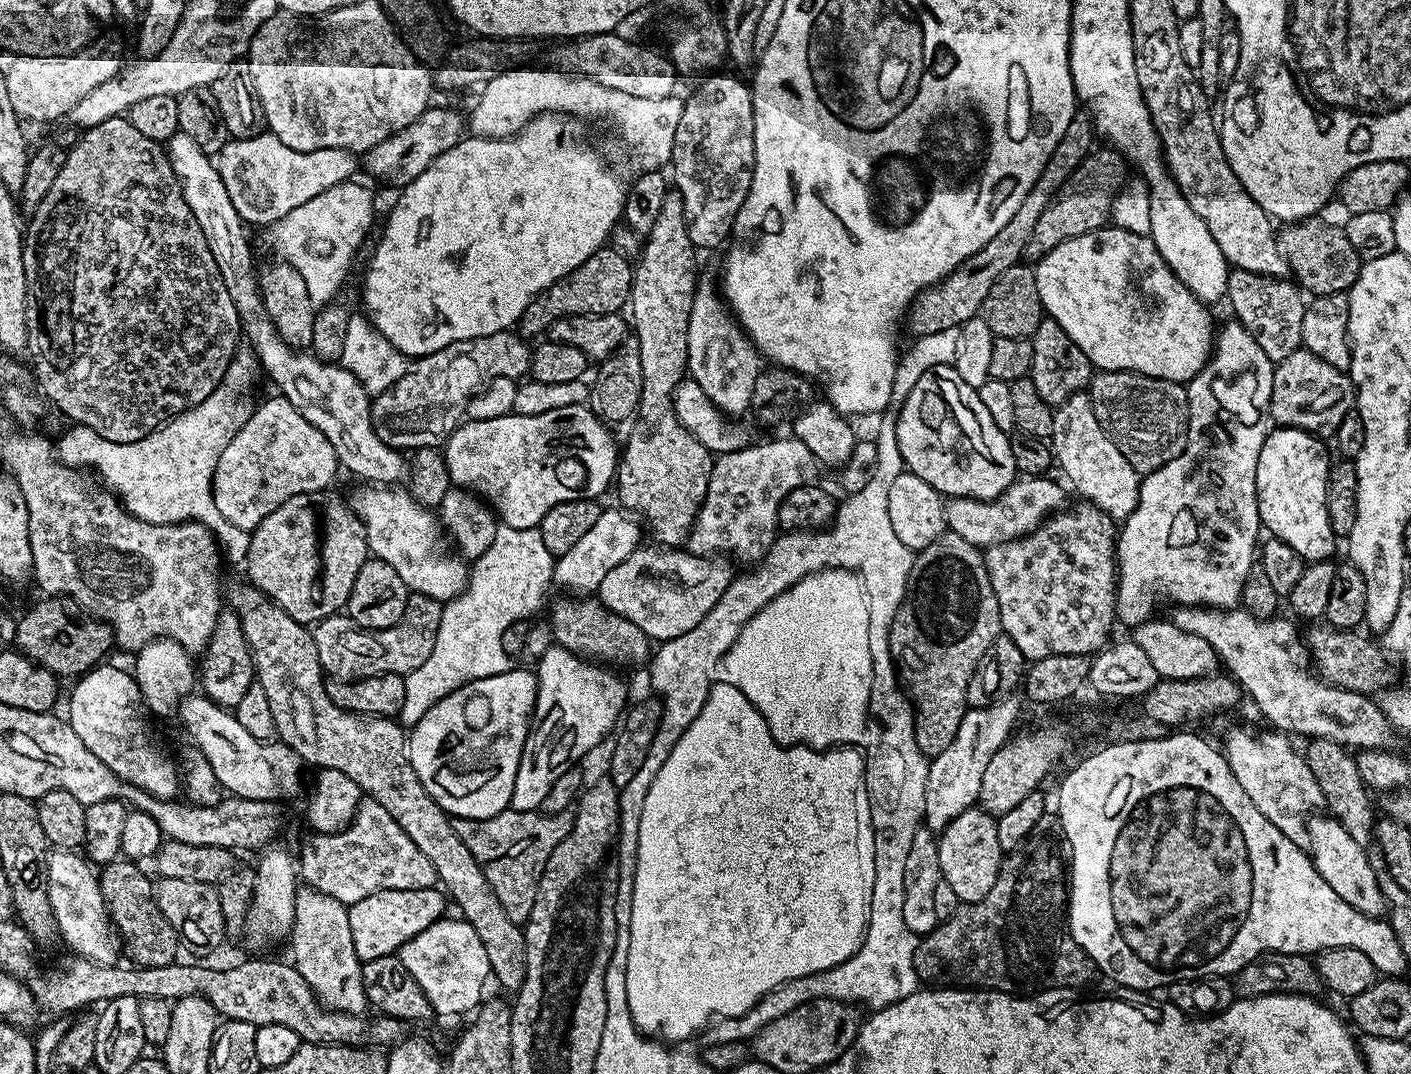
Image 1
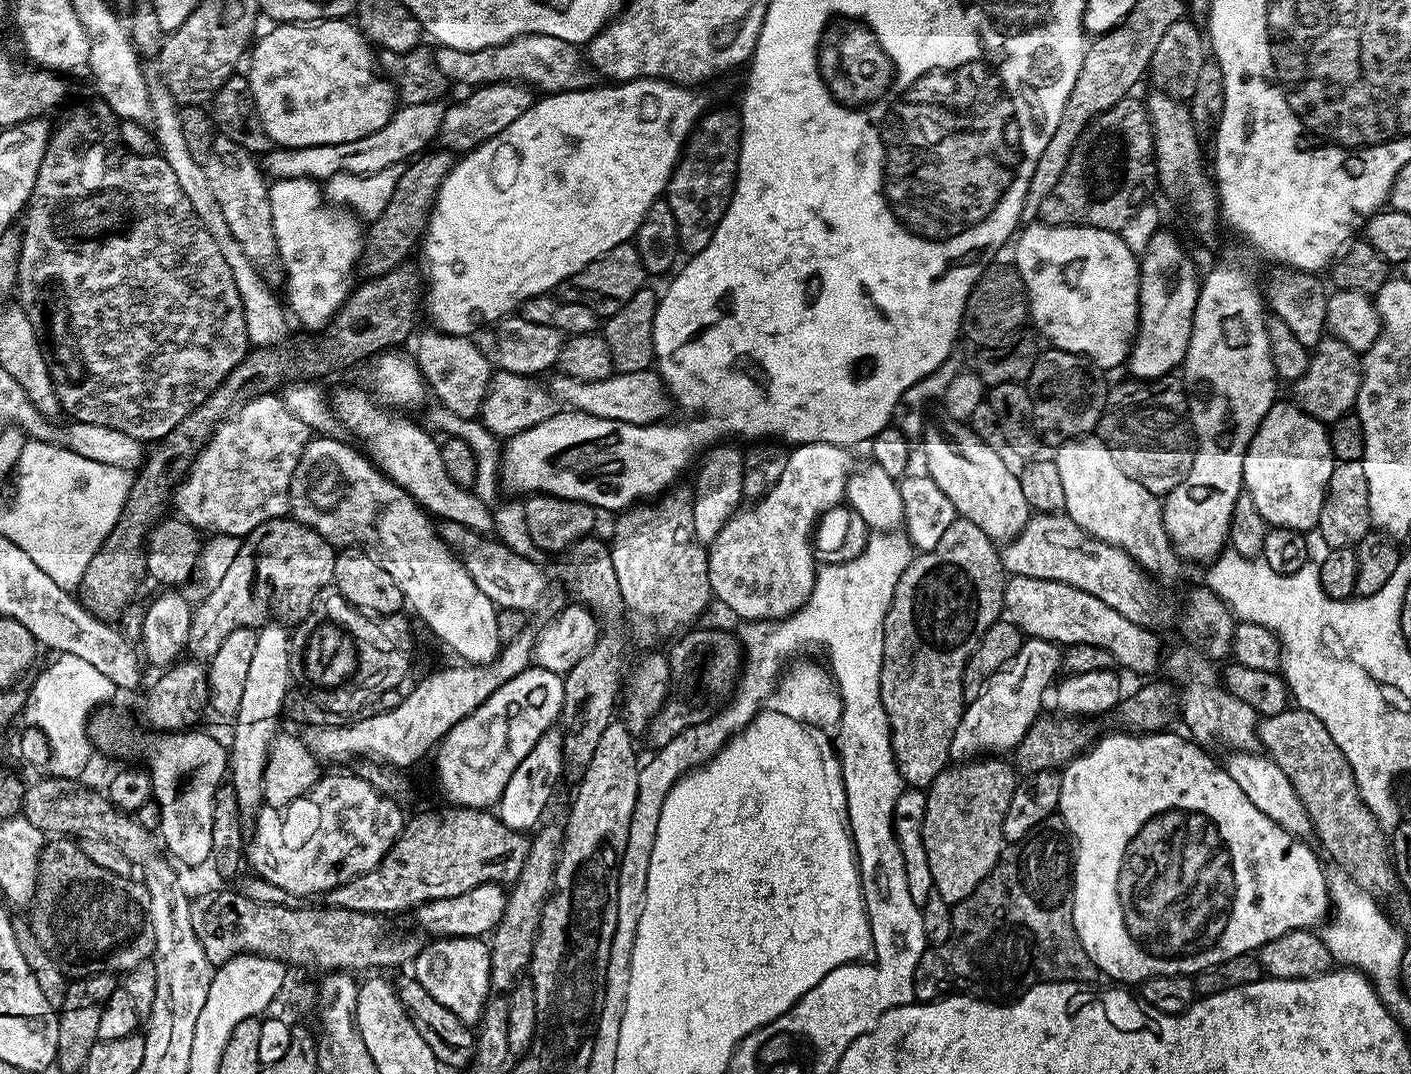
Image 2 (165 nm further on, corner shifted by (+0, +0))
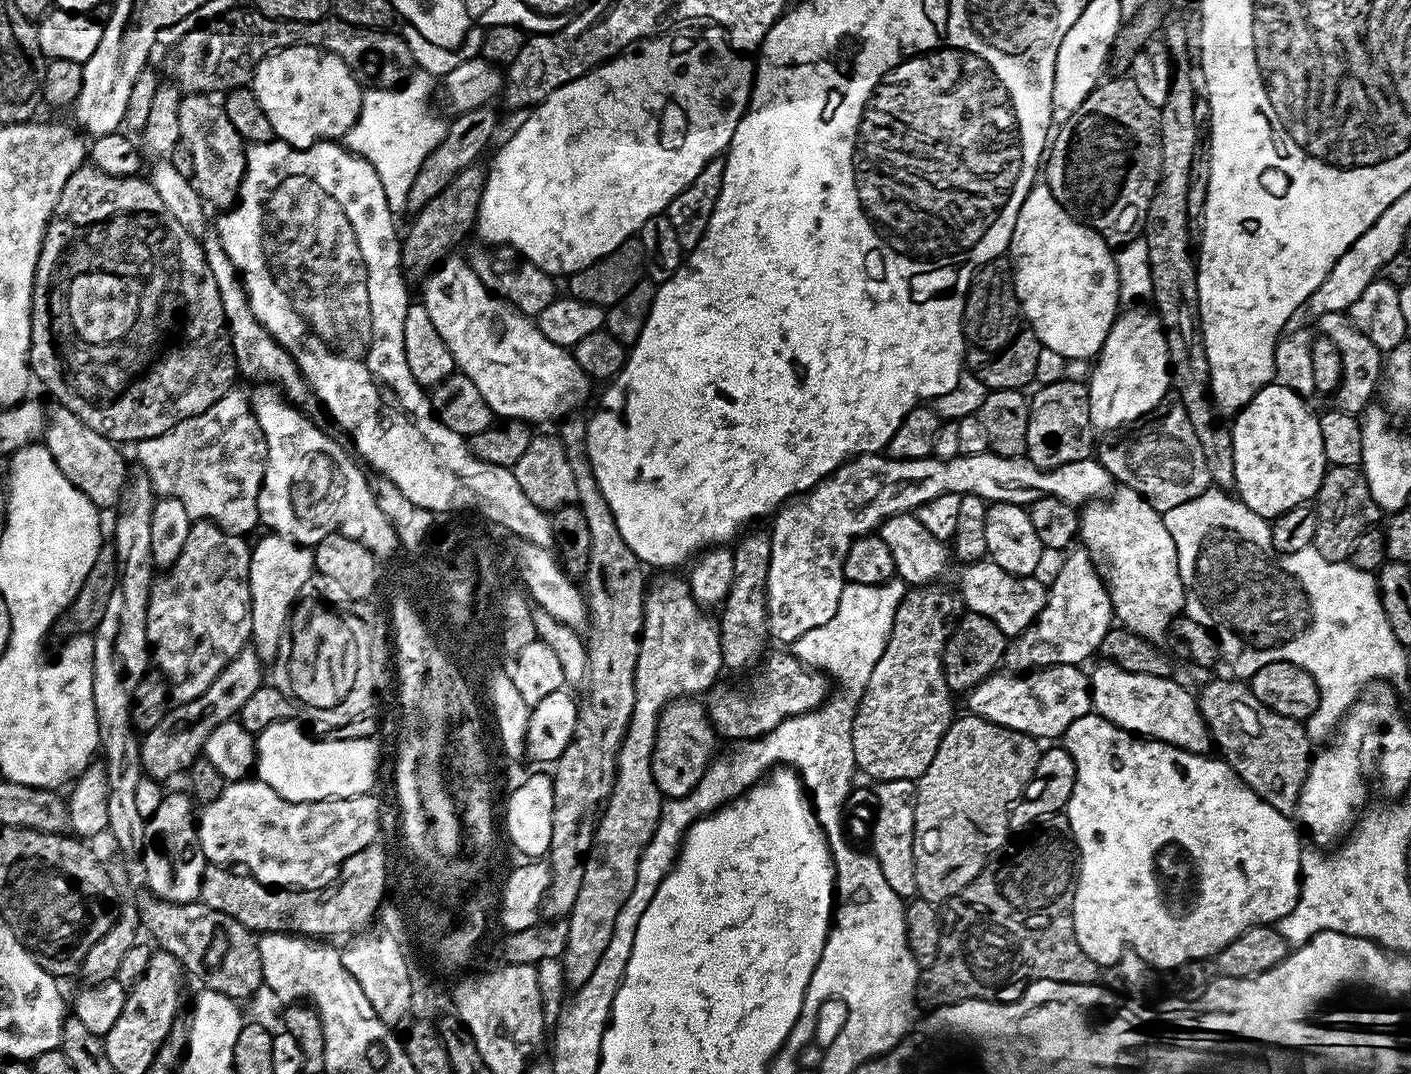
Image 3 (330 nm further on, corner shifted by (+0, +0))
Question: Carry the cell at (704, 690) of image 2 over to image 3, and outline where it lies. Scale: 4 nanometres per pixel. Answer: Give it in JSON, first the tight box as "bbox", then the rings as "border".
{"bbox":[707,651,832,742],"border":[[[769,651],[763,657],[764,680],[754,681],[748,689],[716,686],[707,693],[708,720],[717,737],[724,739],[725,736],[735,742],[756,740],[791,716],[815,712],[827,700],[832,690],[829,677],[816,668],[808,667],[797,656],[793,656],[791,651],[780,651],[784,652]]]}

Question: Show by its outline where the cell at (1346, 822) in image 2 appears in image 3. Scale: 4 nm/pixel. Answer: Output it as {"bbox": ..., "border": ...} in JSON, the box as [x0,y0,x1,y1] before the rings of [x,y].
{"bbox":[1198,679,1314,817],"border":[[[1227,679],[1212,680],[1198,692],[1200,713],[1208,724],[1212,743],[1217,749],[1220,747],[1219,755],[1225,765],[1246,782],[1254,794],[1270,802],[1282,815],[1291,817],[1314,755],[1305,725],[1262,706],[1247,683]]]}

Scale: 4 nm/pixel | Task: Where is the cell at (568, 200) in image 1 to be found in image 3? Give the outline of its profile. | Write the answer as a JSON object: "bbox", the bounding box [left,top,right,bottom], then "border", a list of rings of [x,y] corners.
{"bbox":[475,34,754,278],"border":[[[661,34],[653,36],[647,40],[641,40],[639,44],[631,47],[626,52],[621,52],[619,56],[615,56],[612,60],[608,60],[605,64],[597,64],[595,68],[590,69],[586,74],[582,74],[582,78],[578,78],[574,82],[566,82],[558,90],[554,90],[554,94],[550,94],[543,100],[541,104],[535,105],[527,113],[528,116],[520,124],[520,129],[501,146],[496,152],[496,157],[492,160],[492,165],[487,165],[486,175],[484,178],[484,189],[482,190],[482,198],[480,199],[480,209],[476,215],[475,231],[480,232],[481,241],[487,242],[492,246],[507,246],[513,248],[514,251],[525,256],[530,262],[534,262],[534,266],[538,266],[543,272],[548,273],[553,278],[567,278],[572,273],[582,270],[586,266],[590,266],[594,262],[598,262],[602,258],[606,258],[614,250],[618,250],[618,246],[622,246],[622,242],[633,239],[639,233],[640,228],[647,219],[667,213],[670,202],[674,202],[674,198],[678,194],[682,194],[682,190],[686,190],[686,186],[690,186],[690,182],[694,182],[694,178],[698,178],[698,174],[702,174],[702,170],[709,164],[711,160],[717,159],[727,149],[728,144],[734,138],[734,130],[738,126],[738,122],[744,117],[745,110],[748,109],[748,99],[752,93],[752,78],[754,75],[754,64],[747,55],[741,54],[727,43],[723,35],[720,36],[668,36],[672,34]]]}

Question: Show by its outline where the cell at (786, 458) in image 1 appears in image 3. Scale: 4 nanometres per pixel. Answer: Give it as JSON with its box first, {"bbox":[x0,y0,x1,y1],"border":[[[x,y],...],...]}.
{"bbox":[768,450,1114,646],"border":[[[991,450],[982,454],[959,455],[942,461],[930,455],[917,460],[893,460],[887,454],[865,454],[845,462],[844,465],[818,482],[809,492],[793,498],[775,513],[771,521],[770,572],[768,574],[768,634],[773,641],[781,640],[781,645],[791,646],[806,630],[826,626],[838,610],[838,598],[842,598],[844,579],[844,559],[850,546],[858,537],[875,533],[884,521],[903,512],[915,513],[930,498],[938,494],[958,494],[977,496],[994,504],[1033,504],[1043,496],[1053,496],[1073,506],[1083,506],[1089,502],[1103,502],[1112,495],[1114,481],[1110,473],[1101,466],[1099,459],[1089,458],[1078,462],[1066,462],[1057,468],[1039,468],[1030,462],[1027,455],[1002,457]]]}

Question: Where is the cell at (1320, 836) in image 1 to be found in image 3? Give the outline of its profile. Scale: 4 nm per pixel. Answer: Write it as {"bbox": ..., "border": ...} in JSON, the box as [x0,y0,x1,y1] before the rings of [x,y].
{"bbox":[1091,662,1213,754],"border":[[[1100,662],[1096,669],[1091,669],[1092,706],[1095,715],[1106,718],[1114,726],[1143,736],[1149,740],[1161,740],[1171,747],[1181,748],[1186,754],[1207,753],[1213,747],[1212,737],[1208,734],[1208,724],[1202,718],[1200,706],[1195,695],[1192,696],[1176,681],[1176,678],[1154,678],[1154,674],[1130,674],[1130,670],[1122,670],[1117,664]]]}

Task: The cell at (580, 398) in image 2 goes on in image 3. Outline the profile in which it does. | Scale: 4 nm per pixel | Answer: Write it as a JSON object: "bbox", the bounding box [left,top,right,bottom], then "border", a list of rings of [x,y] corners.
{"bbox":[422,254,594,425],"border":[[[456,254],[449,255],[443,263],[427,273],[423,280],[422,303],[426,314],[430,314],[430,322],[434,322],[434,330],[438,330],[442,342],[446,342],[459,375],[474,382],[495,417],[521,420],[533,425],[550,420],[558,422],[587,400],[594,386],[582,366],[578,366],[571,351],[550,342],[550,338],[542,334],[539,323],[533,317],[525,316],[501,296],[493,294],[463,259],[459,260]]]}

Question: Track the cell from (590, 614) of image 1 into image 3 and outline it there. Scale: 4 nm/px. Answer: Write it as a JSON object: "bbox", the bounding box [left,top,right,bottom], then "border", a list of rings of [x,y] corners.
{"bbox":[652,698,718,800],"border":[[[681,698],[672,700],[660,711],[660,724],[656,727],[656,737],[652,750],[652,773],[661,797],[670,800],[677,800],[695,790],[702,774],[708,769],[708,765],[712,763],[718,752],[718,749],[716,749],[718,737],[708,720],[705,705],[696,703],[700,702],[692,698]]]}

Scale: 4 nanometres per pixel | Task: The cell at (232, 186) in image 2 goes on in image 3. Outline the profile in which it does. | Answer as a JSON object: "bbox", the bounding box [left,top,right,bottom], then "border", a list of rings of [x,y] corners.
{"bbox":[179,93,247,210],"border":[[[187,93],[179,104],[179,134],[194,154],[192,181],[201,199],[210,204],[214,202],[218,210],[233,207],[245,176],[247,149],[245,141],[231,125],[223,103],[205,93]]]}

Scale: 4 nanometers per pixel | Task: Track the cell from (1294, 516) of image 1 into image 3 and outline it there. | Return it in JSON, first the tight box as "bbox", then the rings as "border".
{"bbox":[1230,382,1326,522],"border":[[[1273,382],[1260,388],[1252,401],[1235,413],[1236,421],[1230,424],[1235,495],[1263,520],[1271,522],[1286,510],[1309,503],[1322,486],[1326,461],[1320,417],[1308,409],[1308,404],[1294,390]]]}

